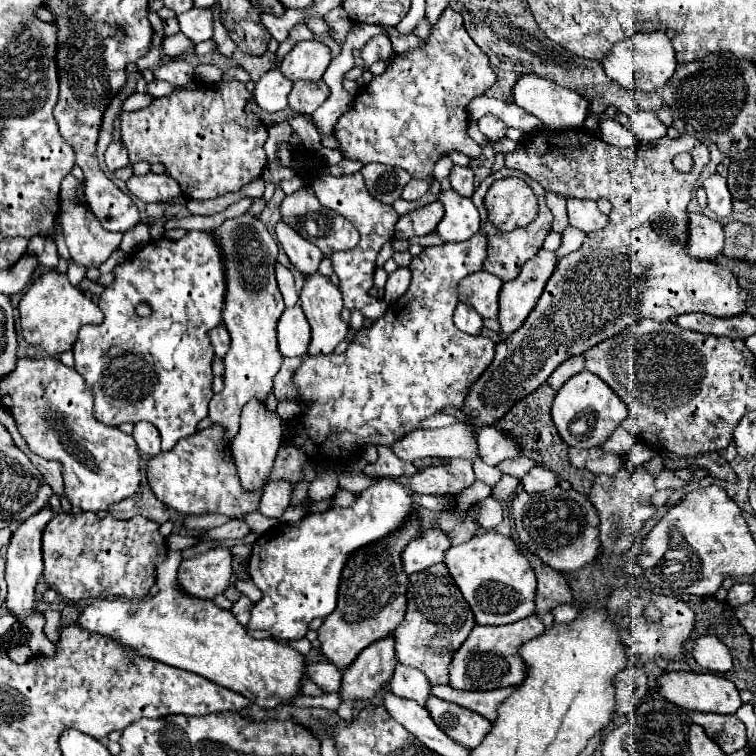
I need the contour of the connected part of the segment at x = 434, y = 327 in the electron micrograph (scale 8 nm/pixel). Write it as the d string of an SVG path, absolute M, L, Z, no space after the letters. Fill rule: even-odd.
M477 233L463 243L423 249L421 255L413 257L409 265L413 273L411 287L405 291L403 297L389 305L389 311L383 319L361 329L343 355L331 353L323 357L303 357L303 363L293 377L293 385L299 391L297 403L301 405L303 413L299 421L291 421L291 435L281 441L267 483L285 479L291 485L297 485L305 475L303 465L305 459L311 459L311 451L321 451L325 457L335 461L337 457L341 457L339 453L359 453L365 443L391 447L395 441L415 431L423 419L437 415L441 409L463 409L471 385L483 375L483 371L491 365L495 357L495 343L491 339L481 335L467 335L459 331L453 323L453 309L459 303L457 285L463 277L481 271L485 255L487 239L483 233ZM327 379L333 379L337 383L327 385Z

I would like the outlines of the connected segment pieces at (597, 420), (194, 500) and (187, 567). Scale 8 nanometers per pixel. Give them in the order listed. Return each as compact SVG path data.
M583 371L579 375L571 377L557 391L551 415L553 415L553 423L555 423L561 439L567 445L573 445L573 447L579 447L579 449L589 449L589 447L595 447L595 445L603 445L609 439L609 435L627 417L627 407L611 391L611 387L607 383L603 383L591 371Z
M211 425L195 435L179 441L171 451L159 453L147 463L147 481L155 497L181 515L219 513L227 517L243 517L259 509L263 489L247 491L237 477L235 461L223 447L223 425Z
M215 547L193 559L183 559L177 573L177 589L197 599L215 599L229 587L231 551Z

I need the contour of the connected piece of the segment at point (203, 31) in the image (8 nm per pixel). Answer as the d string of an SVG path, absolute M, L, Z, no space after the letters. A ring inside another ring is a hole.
M189 9L183 15L177 15L181 33L185 33L193 43L201 43L205 39L211 39L213 29L211 29L211 9Z

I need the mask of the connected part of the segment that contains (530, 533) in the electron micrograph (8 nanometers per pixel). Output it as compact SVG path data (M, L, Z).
M557 487L547 493L525 493L525 491L517 493L517 497L511 503L513 503L513 513L515 513L517 539L529 553L535 553L543 563L547 563L559 573L571 573L595 561L599 553L599 515L597 515L595 505L585 495L577 493L575 489L563 491L561 487Z

